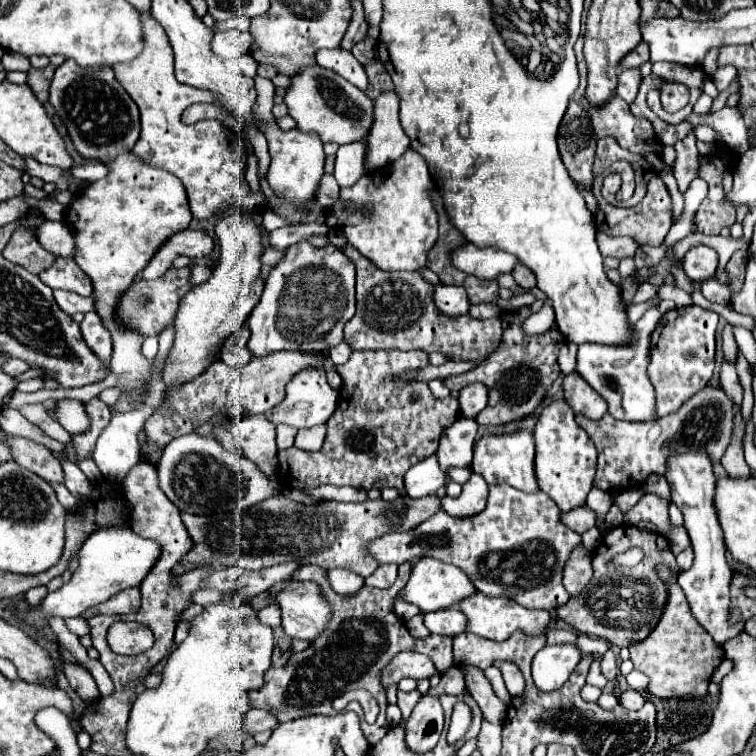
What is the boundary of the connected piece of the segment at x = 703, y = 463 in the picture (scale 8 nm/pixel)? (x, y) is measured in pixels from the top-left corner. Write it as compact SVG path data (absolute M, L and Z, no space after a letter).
M683 453L675 455L669 461L669 471L665 475L669 487L671 487L671 501L681 509L685 517L685 529L691 537L695 559L689 571L679 575L679 585L689 601L689 607L693 611L693 617L697 623L713 637L717 645L723 645L727 639L739 635L745 627L745 623L731 625L729 615L729 579L731 579L731 567L725 559L725 541L723 531L719 525L717 509L715 509L715 475L713 465L707 459L707 455L699 453Z

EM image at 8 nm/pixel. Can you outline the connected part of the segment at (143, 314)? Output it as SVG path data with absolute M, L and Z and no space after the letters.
M183 267L183 269L169 269L161 279L155 281L147 281L147 279L137 279L127 293L123 295L121 303L119 303L119 315L121 321L125 325L129 325L131 329L141 331L141 335L151 337L151 335L159 335L167 325L173 323L179 301L183 299L183 295L187 295L187 291L191 289L191 281L189 281L191 269Z

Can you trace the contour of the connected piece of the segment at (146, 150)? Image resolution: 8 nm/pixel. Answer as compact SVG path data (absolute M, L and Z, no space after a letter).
M139 11L145 47L133 61L113 65L117 81L129 91L131 99L141 111L141 137L133 147L147 165L165 169L185 183L191 213L195 219L209 219L227 209L243 209L243 199L249 195L245 181L245 145L237 133L223 127L219 121L201 121L185 125L181 121L183 109L191 103L213 103L209 91L181 85L173 75L173 51L167 43L163 27L151 13Z

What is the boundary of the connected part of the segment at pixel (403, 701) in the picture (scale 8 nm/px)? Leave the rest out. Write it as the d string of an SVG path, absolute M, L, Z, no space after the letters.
M415 689L415 691L409 691L409 693L399 691L399 693L397 693L397 697L399 697L397 705L399 705L401 713L403 713L403 721L407 721L407 719L409 719L409 715L411 715L411 711L413 711L413 707L415 707L415 703L419 701L421 693L419 693L417 689Z

